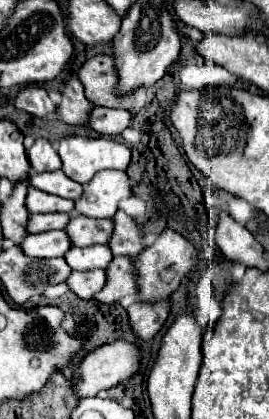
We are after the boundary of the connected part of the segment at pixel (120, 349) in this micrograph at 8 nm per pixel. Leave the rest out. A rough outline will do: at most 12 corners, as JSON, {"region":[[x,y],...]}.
{"region":[[114,340],[76,364],[80,398],[128,382],[142,350]]}

